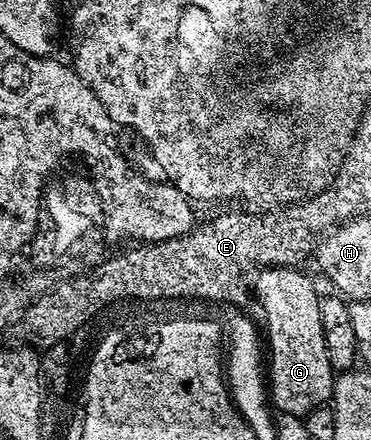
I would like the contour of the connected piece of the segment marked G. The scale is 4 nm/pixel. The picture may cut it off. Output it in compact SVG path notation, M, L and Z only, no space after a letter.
M296 266L261 268L255 273L256 300L264 311L266 348L272 351L270 400L277 413L303 418L332 399L334 369L326 354L320 318L321 293Z

